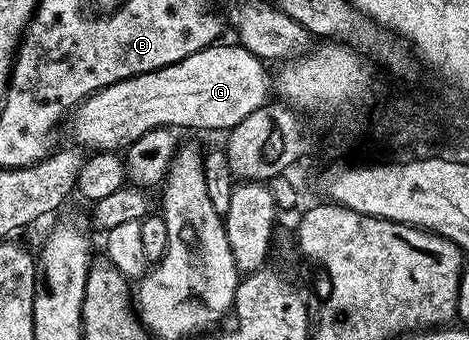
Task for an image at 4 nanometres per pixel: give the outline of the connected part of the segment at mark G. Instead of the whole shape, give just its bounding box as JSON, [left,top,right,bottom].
[68,43,272,151]

